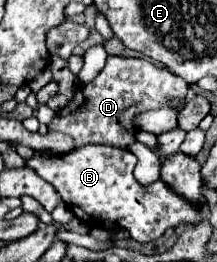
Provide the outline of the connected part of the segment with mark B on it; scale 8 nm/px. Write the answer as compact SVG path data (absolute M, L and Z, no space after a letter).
M85 145L71 155L35 151L27 161L39 177L57 189L73 215L89 227L101 227L107 231L125 229L135 241L147 243L159 239L167 229L177 229L181 225L189 227L201 221L201 205L185 201L185 197L169 189L169 185L163 185L161 179L141 185L133 177L135 163L137 157L131 151L109 145Z

